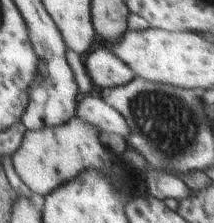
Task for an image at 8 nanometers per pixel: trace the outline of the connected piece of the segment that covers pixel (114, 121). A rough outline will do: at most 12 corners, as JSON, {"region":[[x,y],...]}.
{"region":[[83,95],[77,115],[96,129],[132,133],[122,113],[103,97]]}

